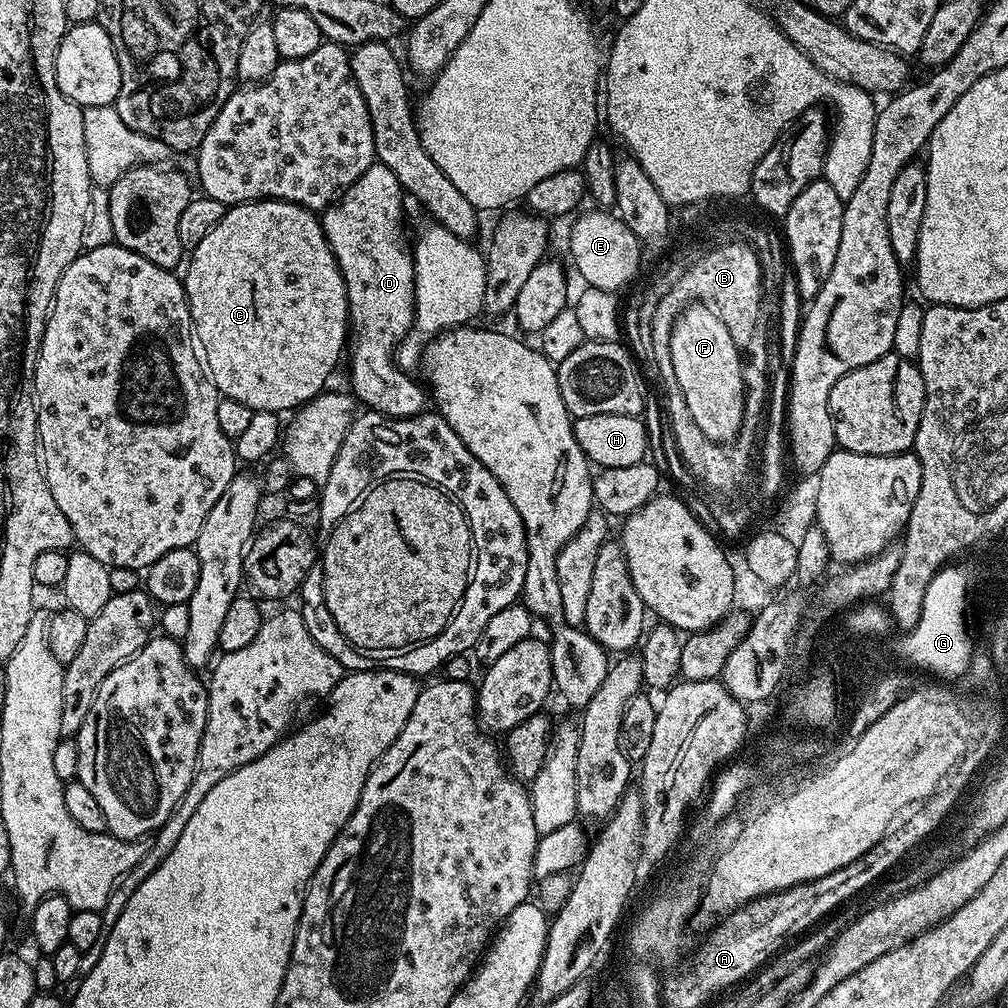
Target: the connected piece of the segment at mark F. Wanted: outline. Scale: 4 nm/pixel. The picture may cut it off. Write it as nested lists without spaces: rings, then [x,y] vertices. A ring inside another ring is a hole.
[[[692,302],[684,309],[673,326],[670,336],[670,355],[673,358],[674,373],[685,395],[685,410],[693,419],[695,428],[702,430],[706,438],[716,444],[727,445],[735,441],[743,426],[744,412],[744,366],[741,349],[730,338],[730,330],[722,326],[722,318],[706,304]]]

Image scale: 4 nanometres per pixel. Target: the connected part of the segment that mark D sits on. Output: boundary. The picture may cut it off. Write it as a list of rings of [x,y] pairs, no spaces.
[[[374,162],[366,170],[366,174],[362,174],[362,178],[358,178],[352,185],[345,188],[322,213],[322,223],[324,233],[326,234],[326,242],[330,246],[330,250],[334,254],[334,258],[340,267],[340,273],[344,279],[346,286],[346,294],[348,295],[348,322],[350,325],[350,339],[346,344],[346,364],[348,360],[348,372],[352,375],[352,388],[350,392],[357,401],[364,403],[365,409],[373,412],[381,412],[384,416],[390,416],[394,420],[406,420],[410,416],[418,416],[426,408],[426,388],[419,379],[411,380],[409,373],[401,368],[396,362],[396,348],[400,341],[412,331],[414,321],[416,319],[416,299],[414,298],[414,266],[412,265],[412,252],[404,249],[404,200],[406,201],[406,193],[402,185],[398,182],[398,178],[394,178],[394,173],[390,171],[390,166]]]

